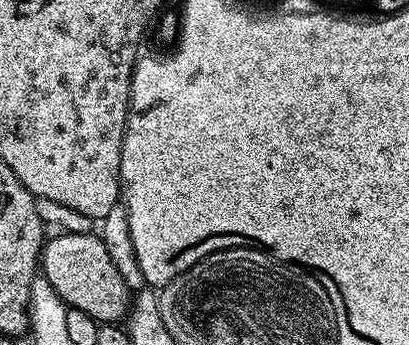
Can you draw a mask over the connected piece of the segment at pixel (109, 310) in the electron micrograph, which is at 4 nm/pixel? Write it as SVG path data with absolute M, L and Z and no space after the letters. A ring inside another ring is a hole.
M94 232L64 233L45 240L42 277L65 302L69 310L92 317L96 323L120 323L130 309L130 290L118 268L111 262L104 242Z

